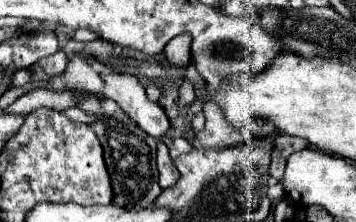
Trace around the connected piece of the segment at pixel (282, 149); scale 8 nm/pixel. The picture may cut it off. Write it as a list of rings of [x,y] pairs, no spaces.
[[[281,135],[281,137],[277,139],[275,151],[273,151],[273,155],[271,155],[271,167],[269,167],[271,175],[273,175],[273,177],[279,181],[279,179],[283,177],[283,171],[285,171],[285,161],[287,161],[287,157],[289,157],[291,153],[295,153],[295,151],[301,151],[301,149],[305,149],[305,147],[309,147],[309,143],[305,143],[303,139],[289,137],[289,135]]]

